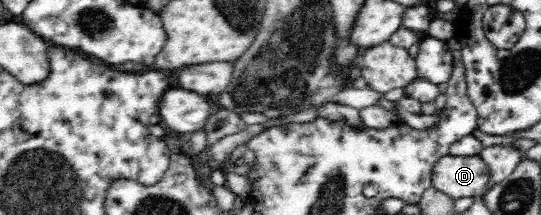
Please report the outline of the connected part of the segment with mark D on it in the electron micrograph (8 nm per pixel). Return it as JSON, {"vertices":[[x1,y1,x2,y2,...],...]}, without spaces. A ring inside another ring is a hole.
{"vertices":[[443,155,434,164,432,185,451,196,481,198,491,180,491,169,481,155]]}

